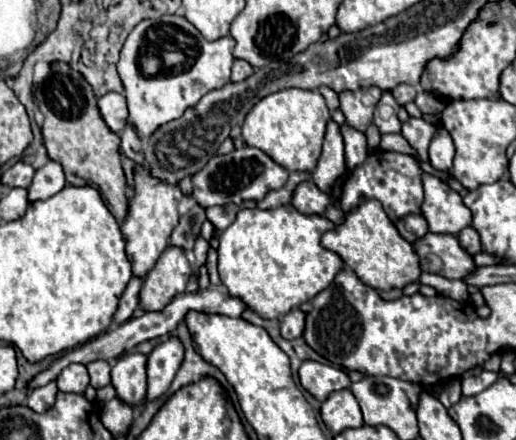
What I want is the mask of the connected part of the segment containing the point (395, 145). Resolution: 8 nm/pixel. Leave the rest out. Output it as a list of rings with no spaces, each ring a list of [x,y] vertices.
[[[381,135],[379,149],[391,149],[391,151],[397,151],[397,153],[417,155],[417,149],[413,149],[403,135]]]

